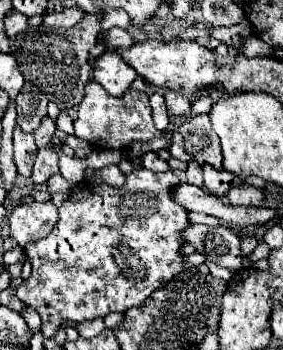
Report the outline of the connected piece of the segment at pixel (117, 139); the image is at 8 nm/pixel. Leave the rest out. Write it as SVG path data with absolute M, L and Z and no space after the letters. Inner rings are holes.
M91 80L84 89L84 99L78 105L78 115L74 121L76 137L88 141L92 149L124 149L134 141L150 143L152 139L164 137L164 131L158 131L152 123L152 111L150 111L150 99L144 91L128 89L122 97L112 97L106 93L106 89Z

